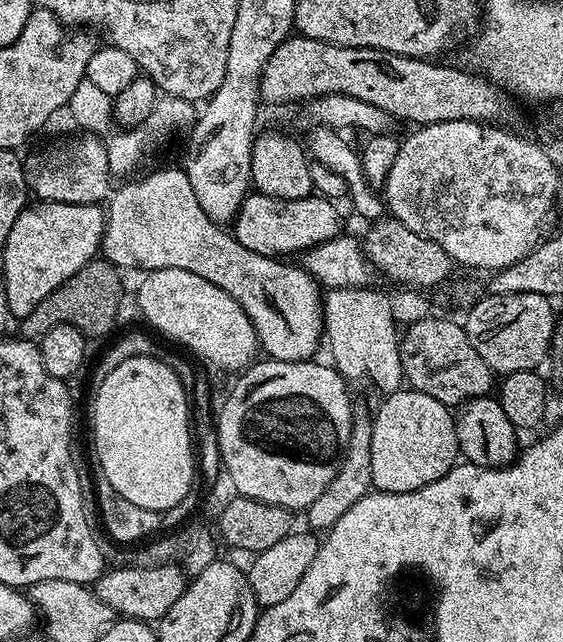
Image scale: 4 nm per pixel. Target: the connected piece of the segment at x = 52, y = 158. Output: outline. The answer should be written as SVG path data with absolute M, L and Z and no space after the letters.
M76 132L76 135L74 136L68 136L58 142L42 146L36 149L34 152L30 153L28 156L25 155L25 158L23 159L22 163L24 166L24 181L27 182L28 192L31 193L31 195L36 195L33 197L36 197L39 201L44 200L54 202L70 202L71 204L86 205L103 203L109 197L112 188L112 185L110 186L110 181L112 181L112 175L109 170L107 148L105 143L103 142L103 139L100 138L99 135L87 132Z

